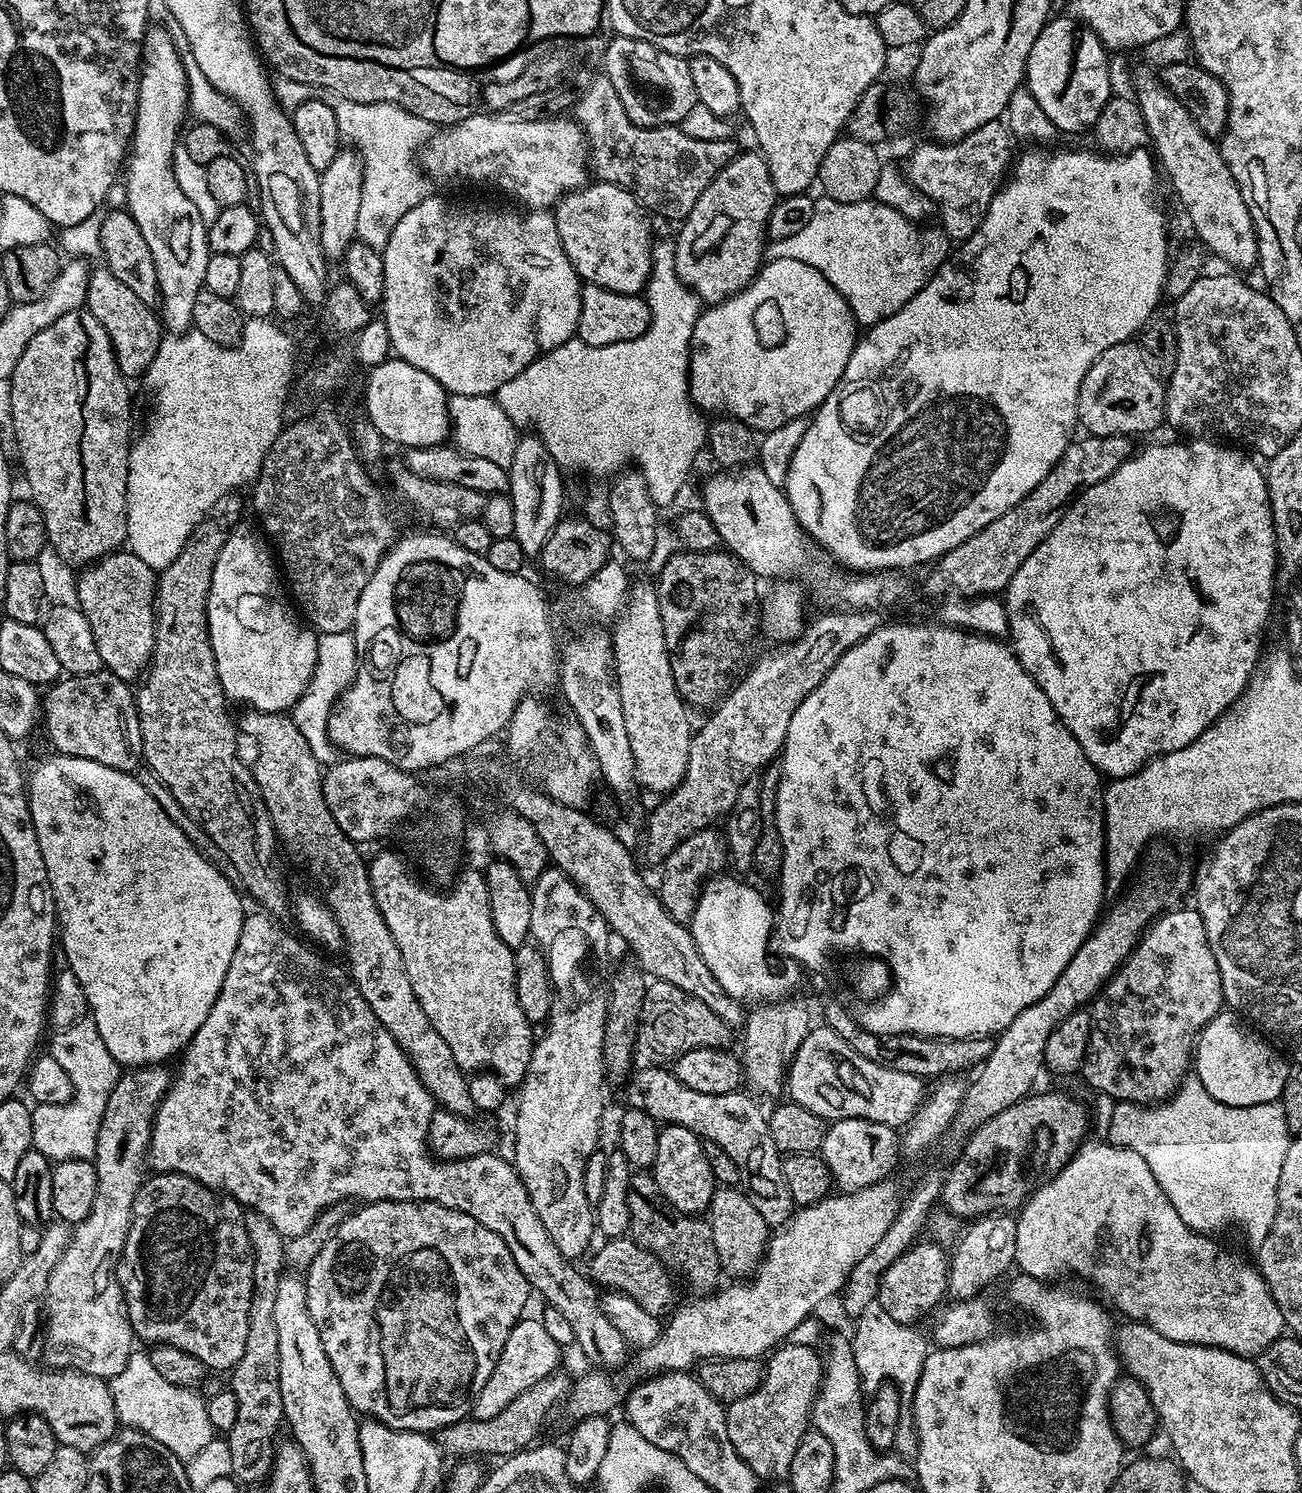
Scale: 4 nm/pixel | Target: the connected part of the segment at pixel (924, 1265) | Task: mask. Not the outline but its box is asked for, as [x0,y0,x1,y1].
[876,1242,949,1325]

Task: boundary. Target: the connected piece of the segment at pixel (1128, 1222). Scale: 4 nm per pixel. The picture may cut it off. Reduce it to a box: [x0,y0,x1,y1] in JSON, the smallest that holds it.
[1015,1139,1286,1358]

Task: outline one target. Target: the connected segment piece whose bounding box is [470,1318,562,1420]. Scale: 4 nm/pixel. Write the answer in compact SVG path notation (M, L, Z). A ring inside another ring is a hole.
M521 1318L510 1330L510 1334L506 1338L506 1346L502 1346L502 1354L498 1358L486 1386L482 1386L482 1390L476 1395L476 1400L472 1404L471 1419L485 1420L502 1414L502 1410L506 1406L510 1406L510 1402L514 1402L514 1398L518 1398L518 1394L530 1390L530 1386L542 1382L542 1378L552 1375L561 1367L562 1347L560 1344L554 1342L554 1339L546 1334L546 1329L539 1319L528 1319Z

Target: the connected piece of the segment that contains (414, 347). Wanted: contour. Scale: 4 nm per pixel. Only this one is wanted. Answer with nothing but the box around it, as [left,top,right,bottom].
[382,194,582,396]

